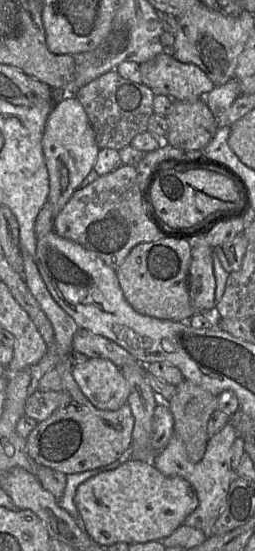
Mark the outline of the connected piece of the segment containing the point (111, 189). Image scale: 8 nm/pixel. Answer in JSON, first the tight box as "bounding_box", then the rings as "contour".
{"bounding_box":[54,164,162,270],"contour":[[[122,164],[114,171],[99,176],[87,186],[77,189],[55,216],[54,231],[59,236],[94,252],[105,264],[116,270],[133,247],[162,238],[146,216],[141,196],[136,167]]]}

